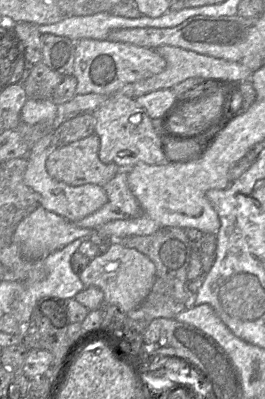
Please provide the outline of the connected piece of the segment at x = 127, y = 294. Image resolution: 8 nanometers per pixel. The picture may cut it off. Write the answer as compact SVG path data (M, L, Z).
M117 241L79 273L85 287L98 287L104 294L104 304L116 306L123 313L137 308L149 295L156 275L155 264L148 256L136 249L121 245Z

